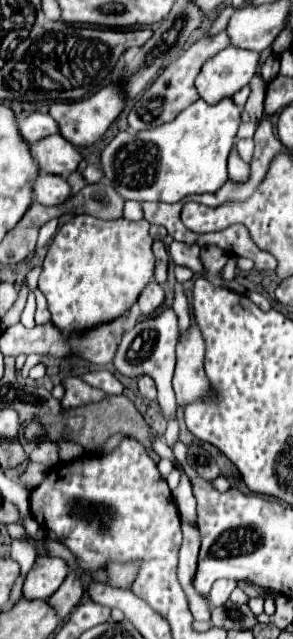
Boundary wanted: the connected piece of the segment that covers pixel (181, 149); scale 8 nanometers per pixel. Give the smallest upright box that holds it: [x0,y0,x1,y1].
[102,96,242,202]

